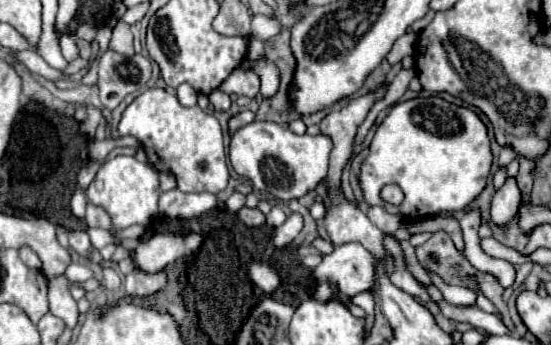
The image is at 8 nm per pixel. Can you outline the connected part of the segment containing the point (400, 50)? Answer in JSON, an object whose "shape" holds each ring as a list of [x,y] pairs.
{"shape":[[[407,32],[407,34],[403,34],[395,44],[393,44],[393,48],[391,48],[391,52],[387,54],[387,60],[389,60],[389,64],[393,66],[393,64],[397,64],[397,62],[401,62],[405,56],[409,56],[409,54],[413,54],[413,48],[415,48],[415,42],[417,42],[417,34],[415,32]]]}

